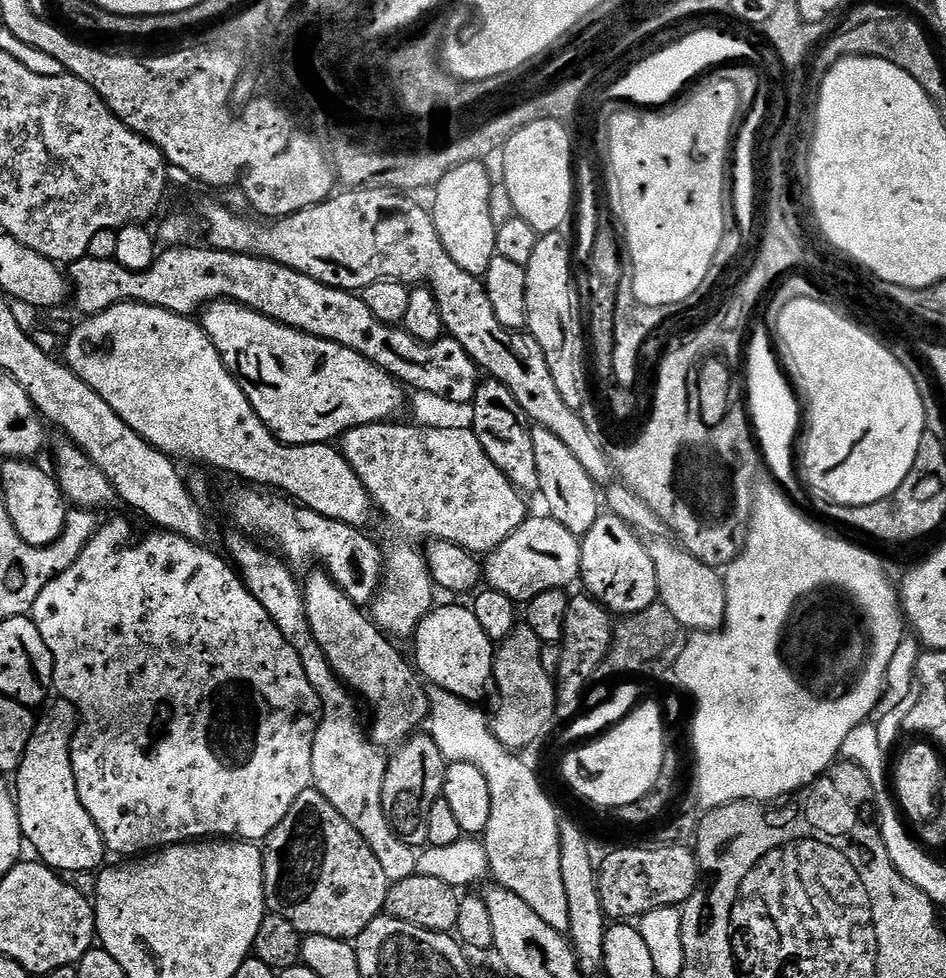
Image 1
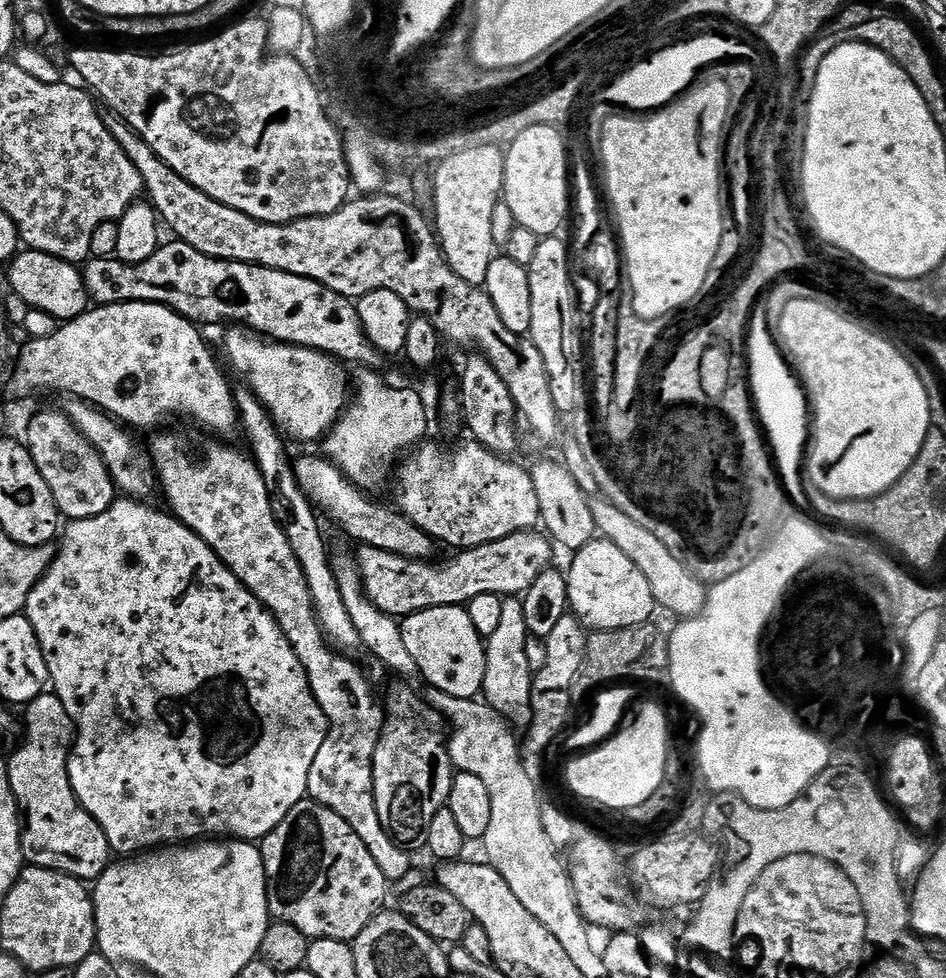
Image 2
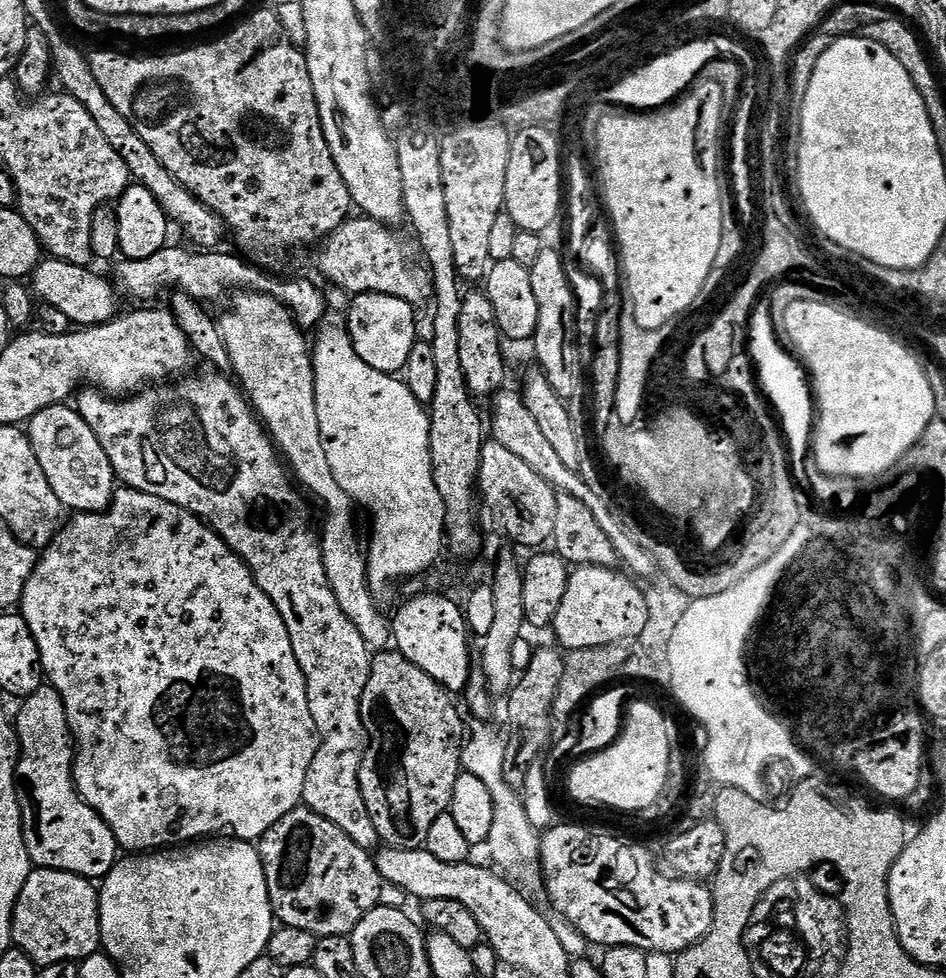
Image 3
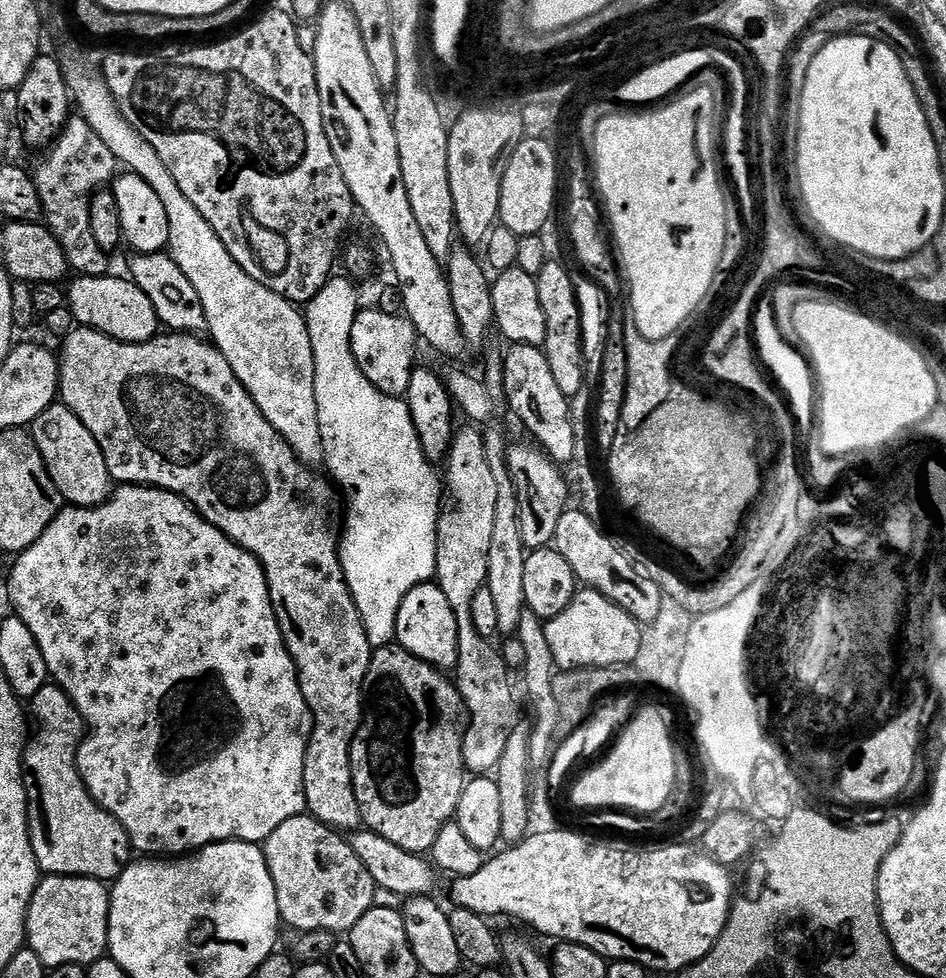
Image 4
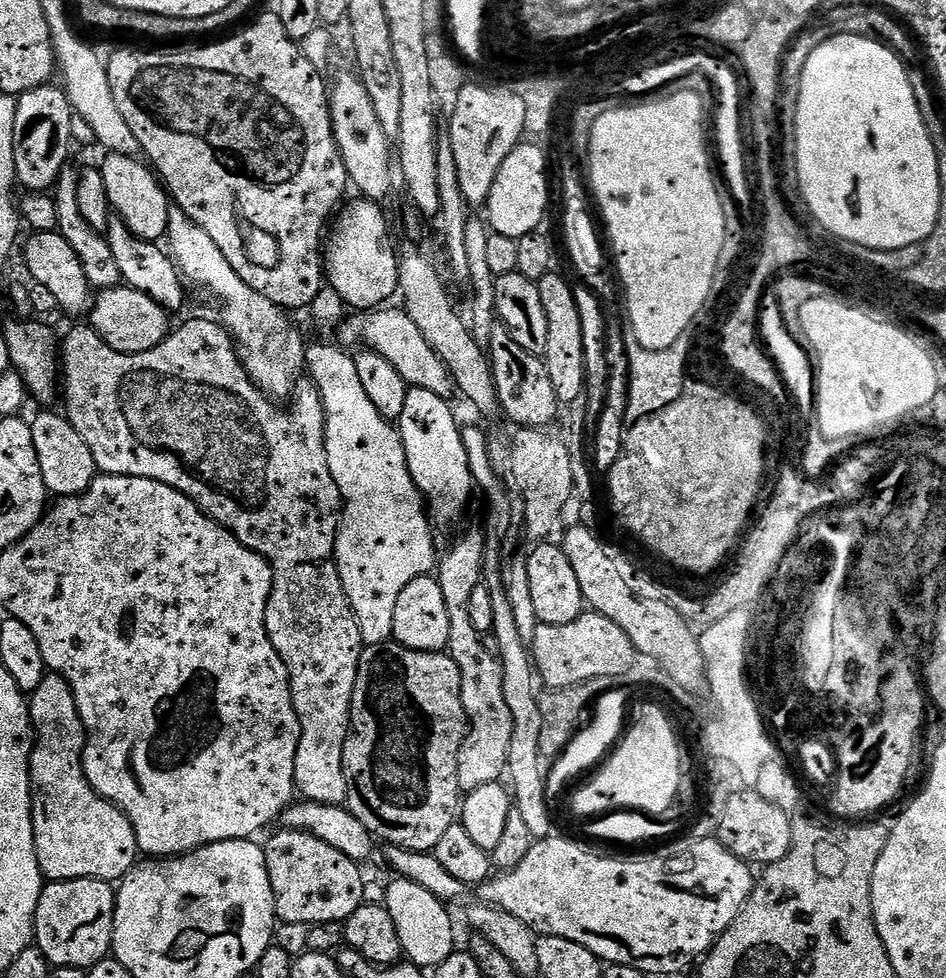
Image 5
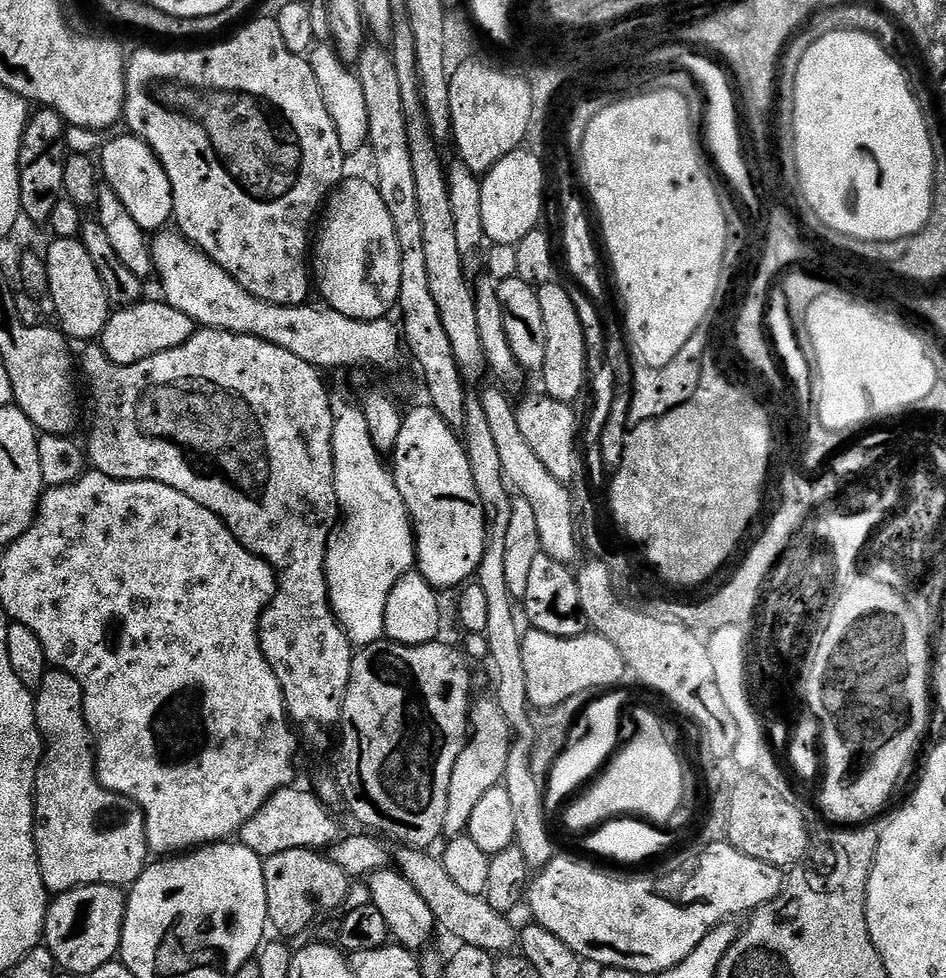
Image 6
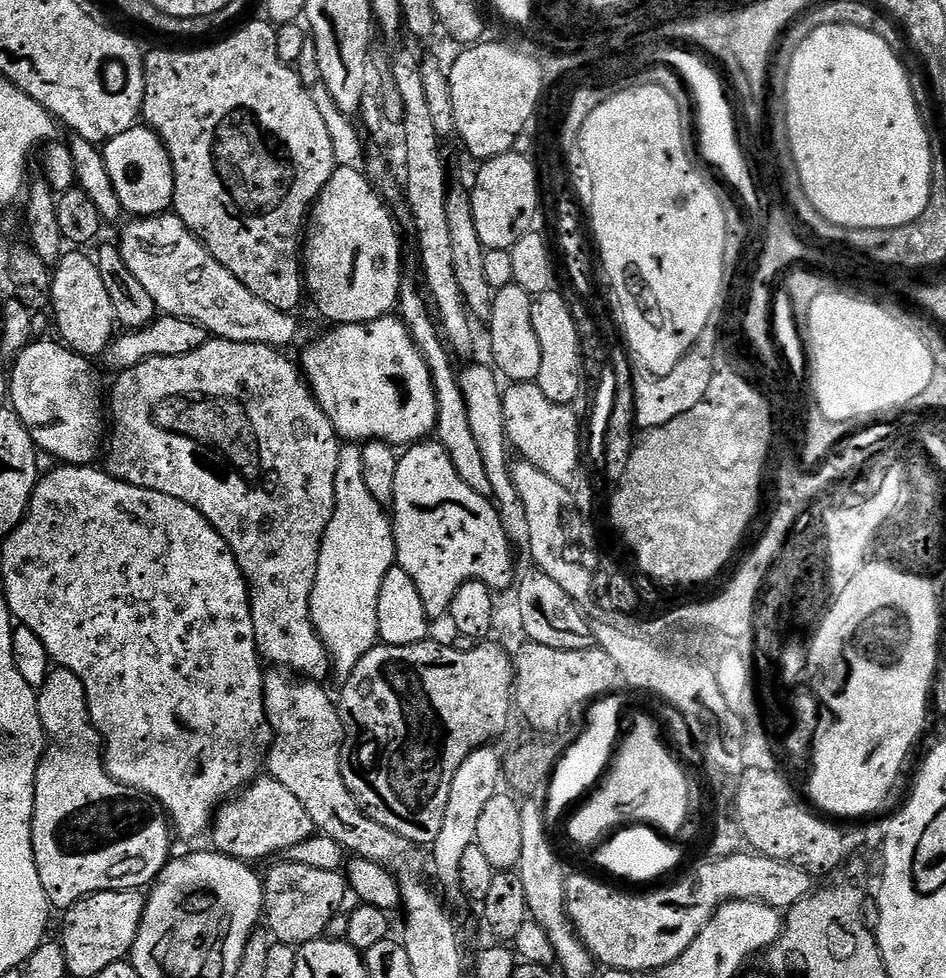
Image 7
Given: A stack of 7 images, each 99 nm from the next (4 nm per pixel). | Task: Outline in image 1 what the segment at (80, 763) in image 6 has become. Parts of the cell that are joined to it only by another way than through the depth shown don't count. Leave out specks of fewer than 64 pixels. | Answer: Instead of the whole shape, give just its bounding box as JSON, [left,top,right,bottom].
[14,699,106,874]

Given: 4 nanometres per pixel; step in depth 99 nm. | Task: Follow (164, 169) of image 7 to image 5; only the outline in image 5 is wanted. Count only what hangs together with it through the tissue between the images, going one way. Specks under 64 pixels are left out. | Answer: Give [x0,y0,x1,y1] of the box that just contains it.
[99,154,170,241]

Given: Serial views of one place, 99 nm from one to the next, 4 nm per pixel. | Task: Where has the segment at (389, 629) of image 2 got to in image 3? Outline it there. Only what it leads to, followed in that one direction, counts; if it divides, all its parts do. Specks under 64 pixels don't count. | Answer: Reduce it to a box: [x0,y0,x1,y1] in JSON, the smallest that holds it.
[218,290,393,649]

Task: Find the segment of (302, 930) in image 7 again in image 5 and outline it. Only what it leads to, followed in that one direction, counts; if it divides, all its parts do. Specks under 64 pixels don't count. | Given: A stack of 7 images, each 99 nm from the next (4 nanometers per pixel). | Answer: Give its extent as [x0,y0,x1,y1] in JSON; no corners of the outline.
[263,828,366,924]

